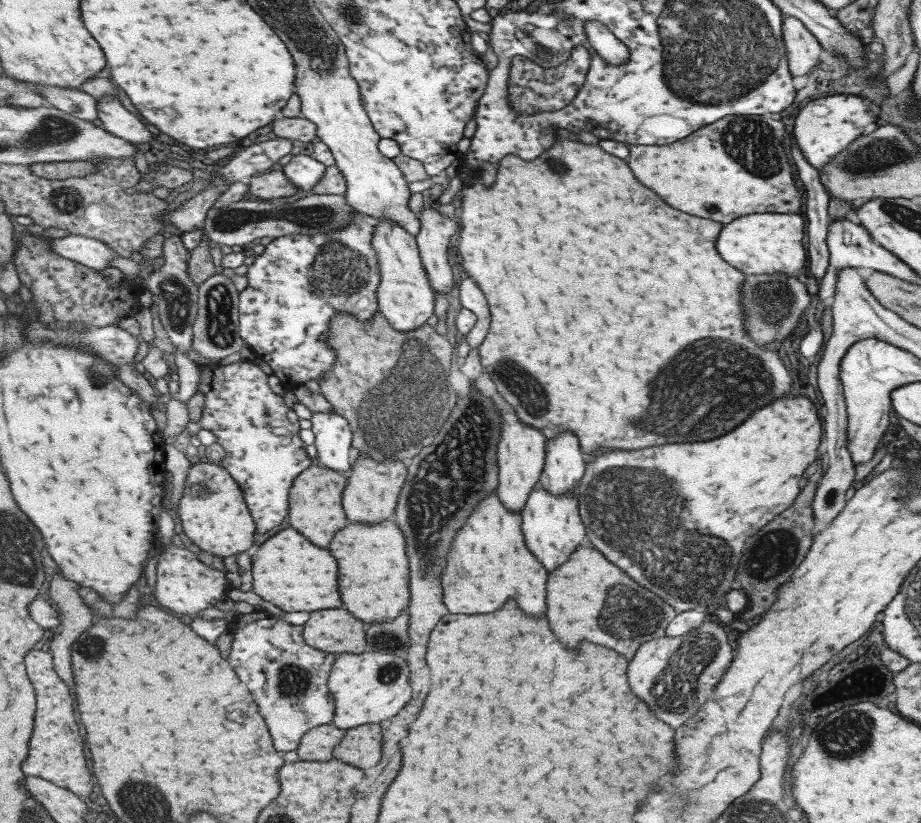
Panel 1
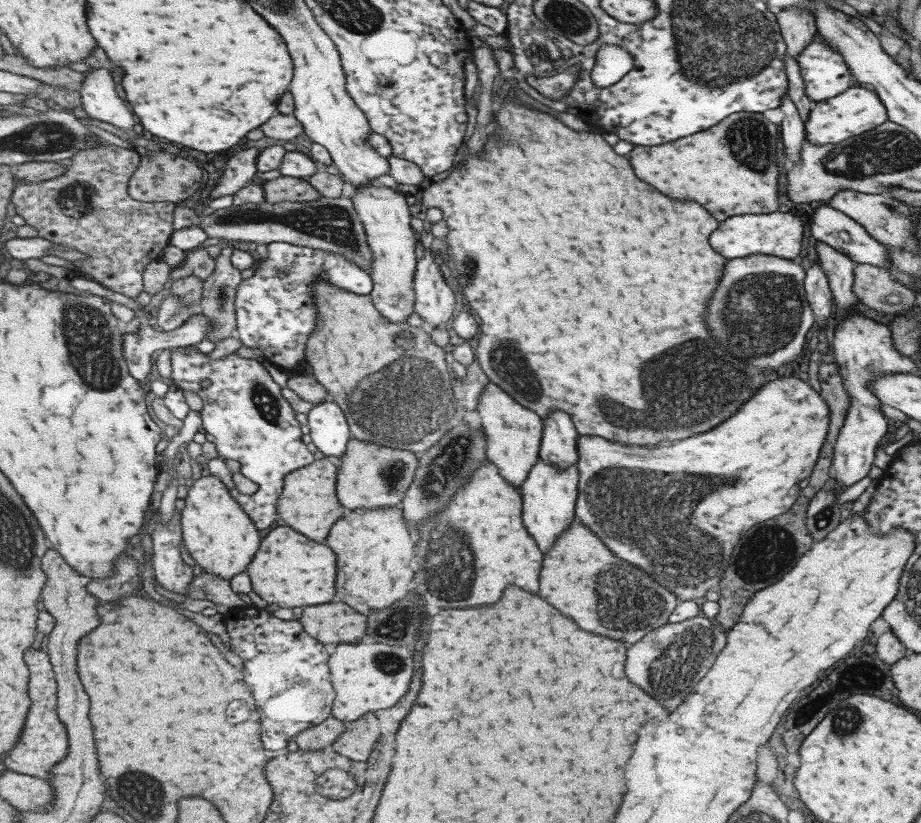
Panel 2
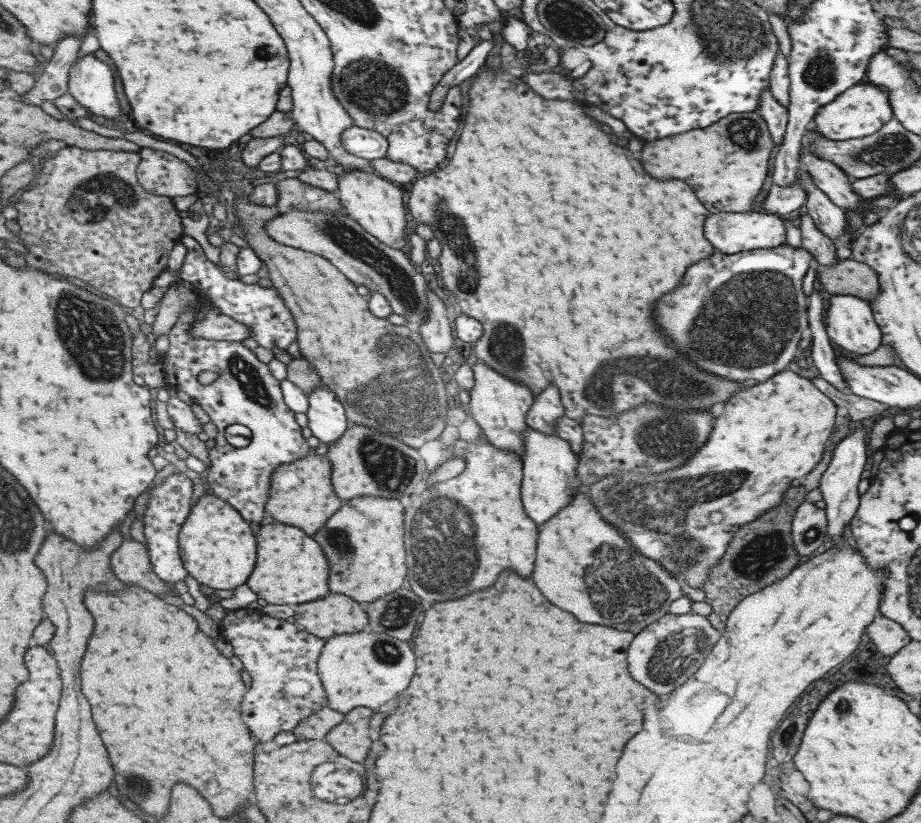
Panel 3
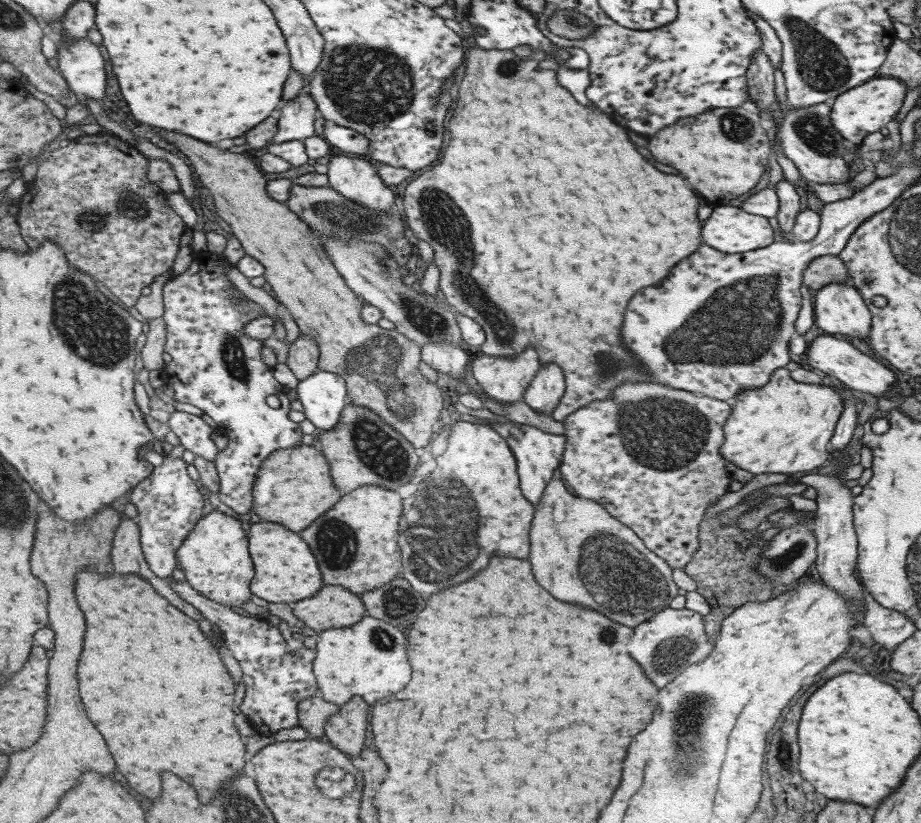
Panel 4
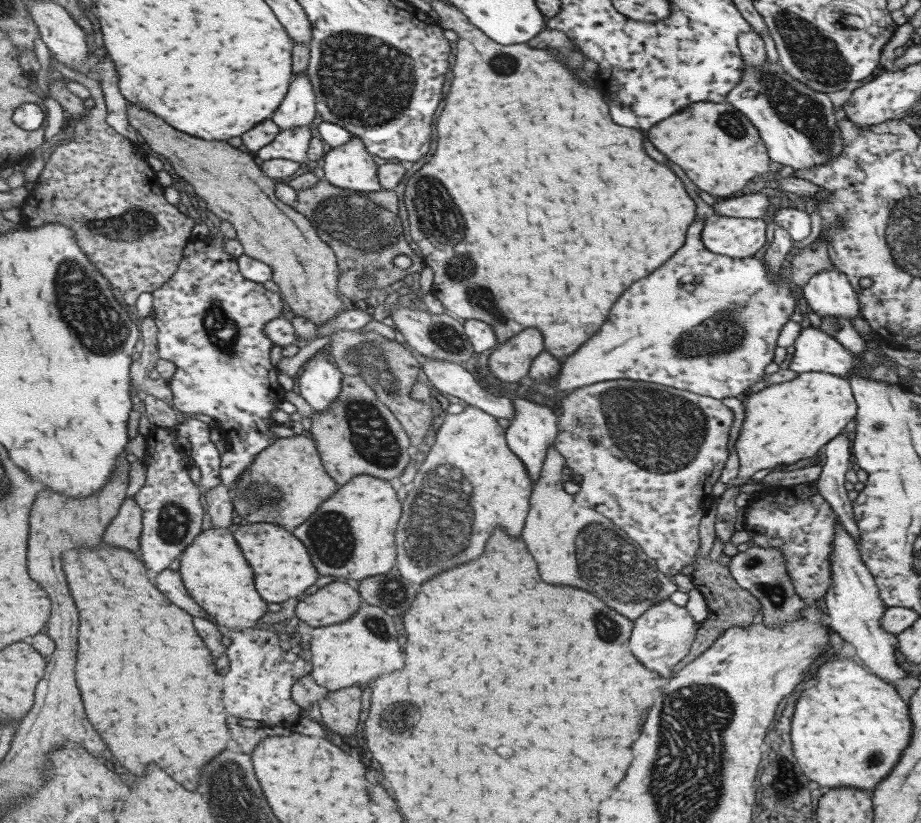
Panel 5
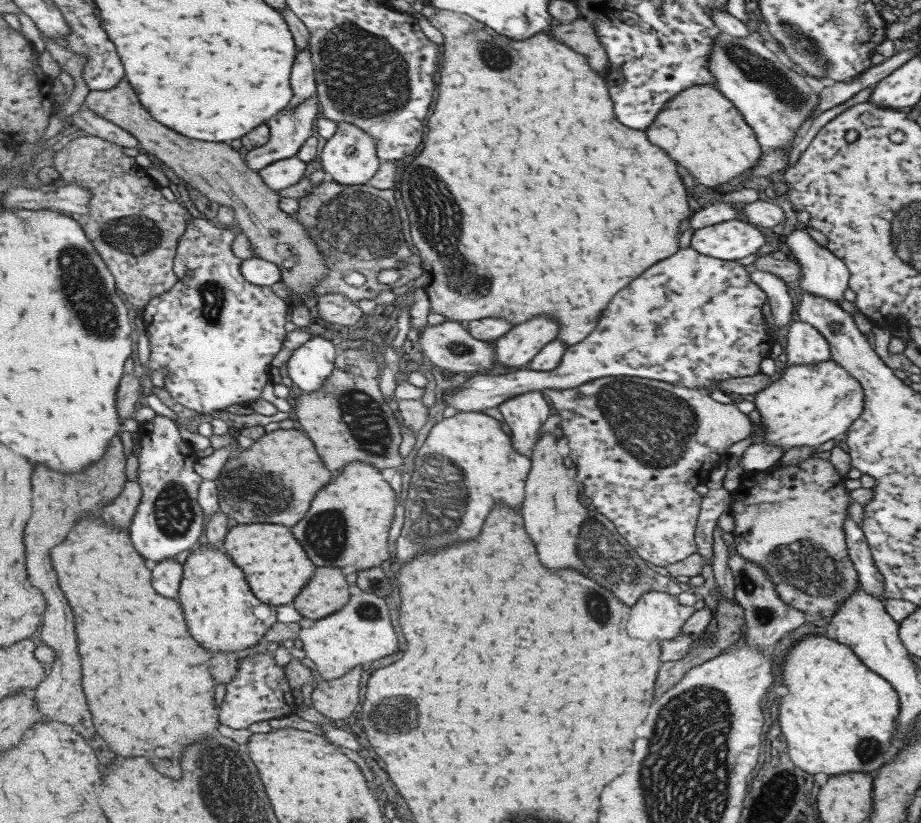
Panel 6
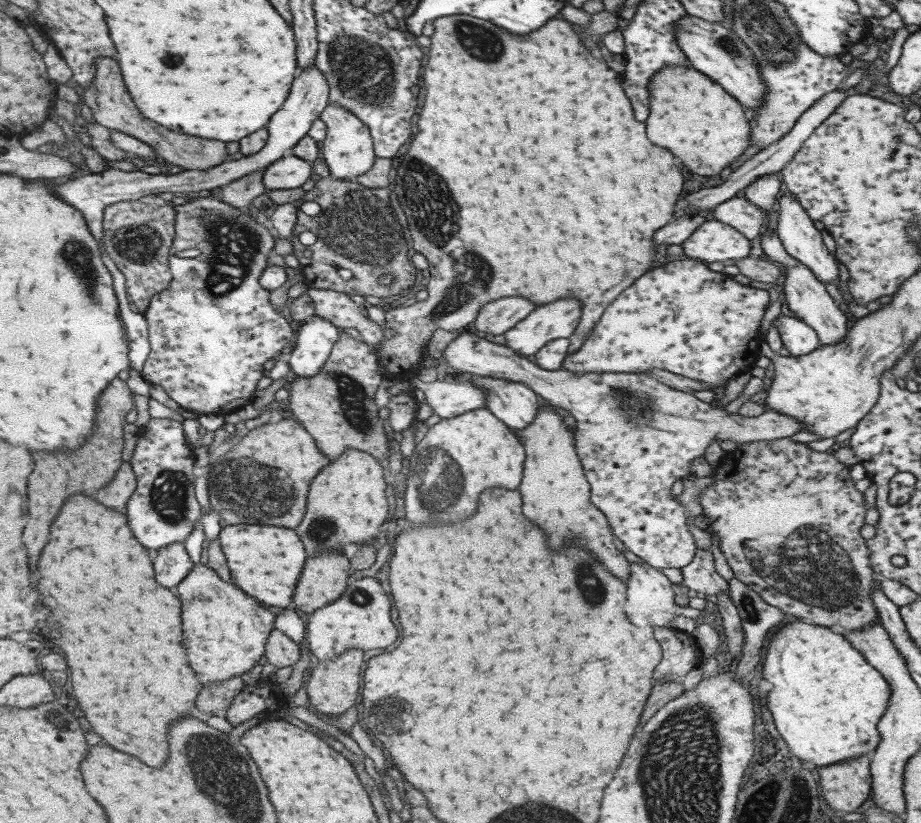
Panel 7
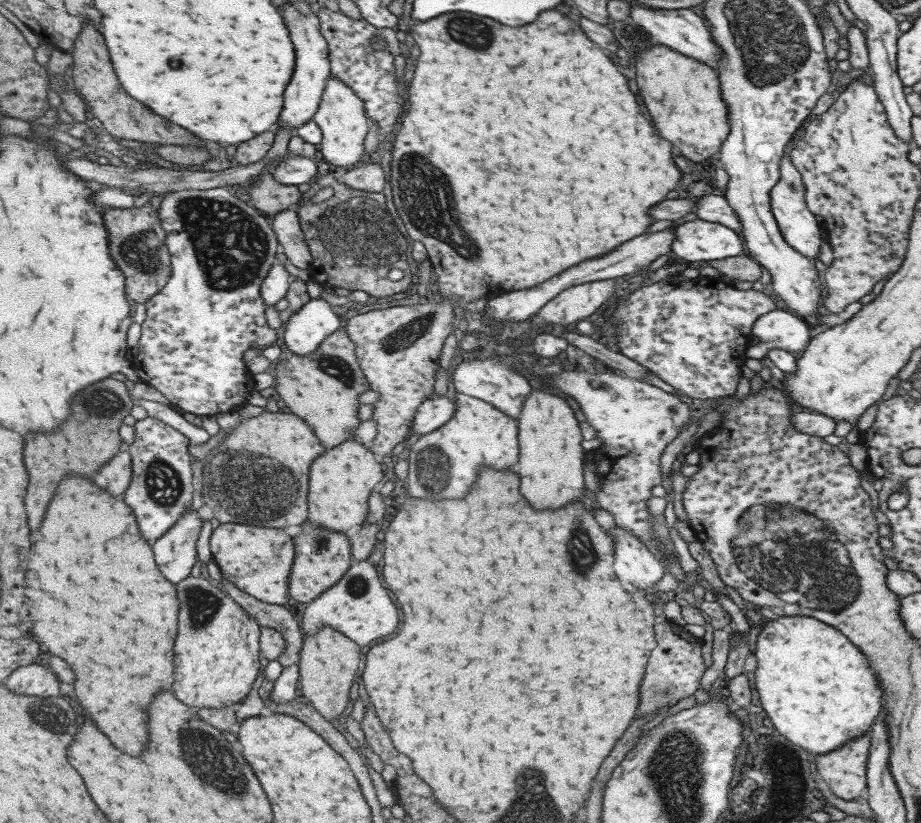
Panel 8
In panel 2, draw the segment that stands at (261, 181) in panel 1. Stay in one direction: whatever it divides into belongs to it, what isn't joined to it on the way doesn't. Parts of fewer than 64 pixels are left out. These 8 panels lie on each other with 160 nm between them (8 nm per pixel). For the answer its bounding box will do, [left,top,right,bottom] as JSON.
[264,174,323,204]

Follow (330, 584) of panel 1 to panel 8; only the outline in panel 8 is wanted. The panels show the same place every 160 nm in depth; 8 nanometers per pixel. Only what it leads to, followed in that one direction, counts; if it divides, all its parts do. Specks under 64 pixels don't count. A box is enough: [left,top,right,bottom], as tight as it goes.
[213,524,295,605]

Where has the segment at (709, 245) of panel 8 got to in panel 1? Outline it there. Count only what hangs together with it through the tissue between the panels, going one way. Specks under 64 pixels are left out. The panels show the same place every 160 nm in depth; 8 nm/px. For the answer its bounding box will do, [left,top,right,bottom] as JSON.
[715,213,804,277]

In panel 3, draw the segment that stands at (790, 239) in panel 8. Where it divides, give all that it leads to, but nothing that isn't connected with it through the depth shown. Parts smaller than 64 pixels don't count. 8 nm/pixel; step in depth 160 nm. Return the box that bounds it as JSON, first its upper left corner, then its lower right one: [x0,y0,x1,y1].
[824,295,880,356]

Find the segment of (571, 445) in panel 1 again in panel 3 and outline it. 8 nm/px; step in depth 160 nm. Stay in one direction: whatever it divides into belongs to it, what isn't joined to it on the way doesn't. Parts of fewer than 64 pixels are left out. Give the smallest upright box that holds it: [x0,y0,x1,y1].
[524,386,564,435]

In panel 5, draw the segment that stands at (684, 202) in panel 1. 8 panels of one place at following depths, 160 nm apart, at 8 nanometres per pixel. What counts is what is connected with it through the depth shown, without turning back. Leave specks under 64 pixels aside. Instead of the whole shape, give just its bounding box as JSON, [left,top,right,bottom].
[647,101,820,201]

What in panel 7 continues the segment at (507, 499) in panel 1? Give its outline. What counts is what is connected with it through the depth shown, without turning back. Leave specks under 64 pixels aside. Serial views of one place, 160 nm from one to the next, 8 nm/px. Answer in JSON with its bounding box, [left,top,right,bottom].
[503,300,582,357]

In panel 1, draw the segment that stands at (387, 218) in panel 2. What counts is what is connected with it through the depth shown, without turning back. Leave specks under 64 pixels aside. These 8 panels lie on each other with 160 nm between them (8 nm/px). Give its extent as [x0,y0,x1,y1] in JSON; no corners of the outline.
[373,219,435,332]

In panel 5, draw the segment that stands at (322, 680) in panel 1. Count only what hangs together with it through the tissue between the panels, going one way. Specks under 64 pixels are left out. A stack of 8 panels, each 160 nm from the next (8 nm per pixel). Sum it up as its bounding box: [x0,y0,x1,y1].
[157,569,313,728]

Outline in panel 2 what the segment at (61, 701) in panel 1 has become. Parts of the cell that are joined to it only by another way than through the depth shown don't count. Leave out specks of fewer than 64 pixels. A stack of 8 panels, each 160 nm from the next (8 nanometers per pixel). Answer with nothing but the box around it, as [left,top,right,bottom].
[7,650,70,780]

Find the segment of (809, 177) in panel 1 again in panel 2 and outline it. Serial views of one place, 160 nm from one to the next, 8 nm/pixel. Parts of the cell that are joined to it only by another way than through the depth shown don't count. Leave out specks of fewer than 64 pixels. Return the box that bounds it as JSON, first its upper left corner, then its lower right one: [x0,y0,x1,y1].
[779,95,833,326]

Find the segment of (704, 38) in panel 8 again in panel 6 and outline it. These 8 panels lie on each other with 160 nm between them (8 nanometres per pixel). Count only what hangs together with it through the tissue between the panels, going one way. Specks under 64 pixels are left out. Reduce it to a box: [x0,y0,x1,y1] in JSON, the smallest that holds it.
[707,32,821,152]

